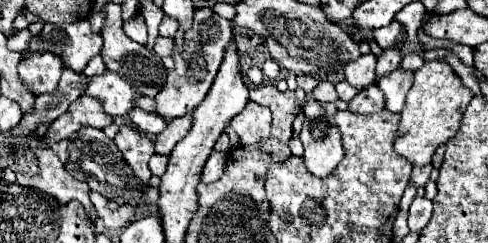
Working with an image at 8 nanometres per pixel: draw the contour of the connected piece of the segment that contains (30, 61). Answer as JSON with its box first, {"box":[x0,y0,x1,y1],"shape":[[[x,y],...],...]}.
{"box":[18,52,64,96],"shape":[[[24,52],[18,64],[22,82],[38,96],[56,90],[64,64],[50,52]]]}

